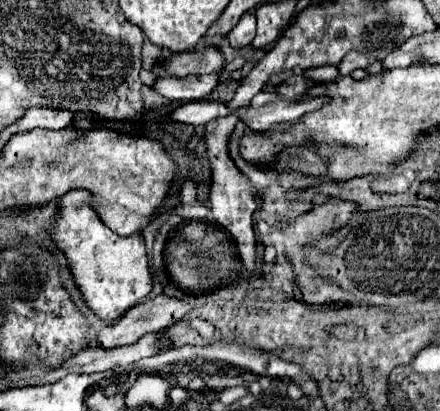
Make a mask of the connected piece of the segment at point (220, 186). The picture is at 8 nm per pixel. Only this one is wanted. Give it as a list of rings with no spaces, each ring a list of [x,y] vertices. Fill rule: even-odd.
[[[233,114],[225,118],[213,120],[209,126],[205,126],[205,142],[207,142],[207,156],[213,170],[213,182],[211,182],[211,212],[215,224],[225,228],[235,246],[237,254],[241,258],[241,264],[247,272],[253,272],[263,278],[263,272],[255,272],[255,232],[253,232],[253,212],[255,212],[255,198],[253,198],[253,186],[251,182],[235,168],[233,160],[227,152],[227,136],[233,132],[233,126],[239,122],[239,118]]]

